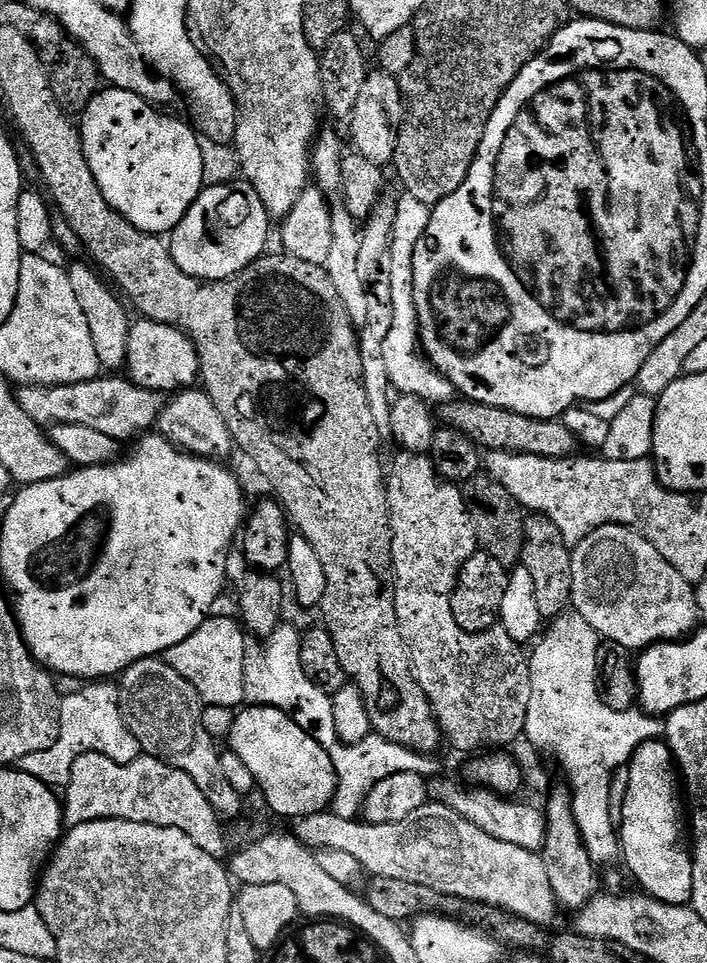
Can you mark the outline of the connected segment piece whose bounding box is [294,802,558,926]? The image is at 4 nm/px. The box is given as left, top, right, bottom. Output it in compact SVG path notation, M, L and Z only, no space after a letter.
M429 802L414 814L402 818L402 822L386 822L370 824L363 819L347 820L338 818L331 810L301 816L295 821L294 835L304 845L313 850L337 851L350 854L360 862L369 877L398 878L398 882L418 882L418 886L430 886L430 890L438 890L443 896L453 896L465 902L473 900L476 904L488 904L489 909L500 908L511 916L522 918L531 924L547 926L558 913L558 905L550 890L550 878L546 875L544 858L540 852L522 850L522 846L510 846L510 842L498 842L498 838L490 838L478 830L462 814L454 814L444 804Z

